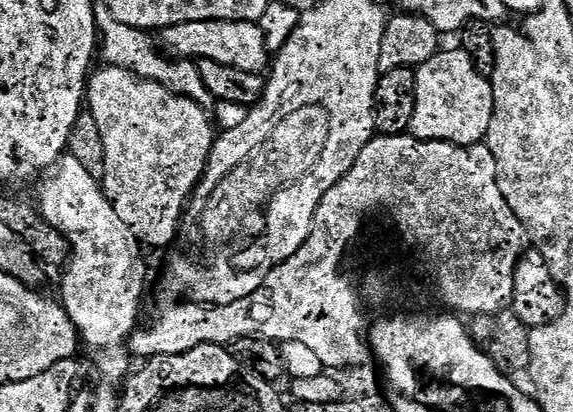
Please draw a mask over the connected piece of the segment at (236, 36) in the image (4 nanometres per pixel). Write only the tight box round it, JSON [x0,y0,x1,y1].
[160,20,271,74]

